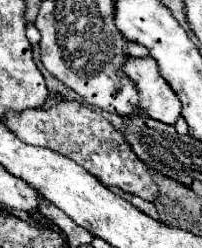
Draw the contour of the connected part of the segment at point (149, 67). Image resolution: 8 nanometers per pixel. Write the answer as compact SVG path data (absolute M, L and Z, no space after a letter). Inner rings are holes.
M132 58L124 64L124 72L136 82L140 92L140 108L154 120L174 124L180 116L178 96L170 90L170 84L162 80L154 58Z

